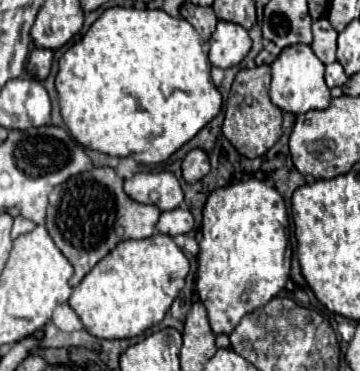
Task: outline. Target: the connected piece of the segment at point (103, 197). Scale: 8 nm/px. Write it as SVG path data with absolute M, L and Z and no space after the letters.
M91 168L67 182L55 186L49 194L49 206L45 214L45 226L55 246L71 262L75 274L69 286L77 286L91 268L103 260L119 242L129 238L149 238L155 234L155 224L161 210L153 204L139 204L131 200L123 190L123 178L113 168Z

